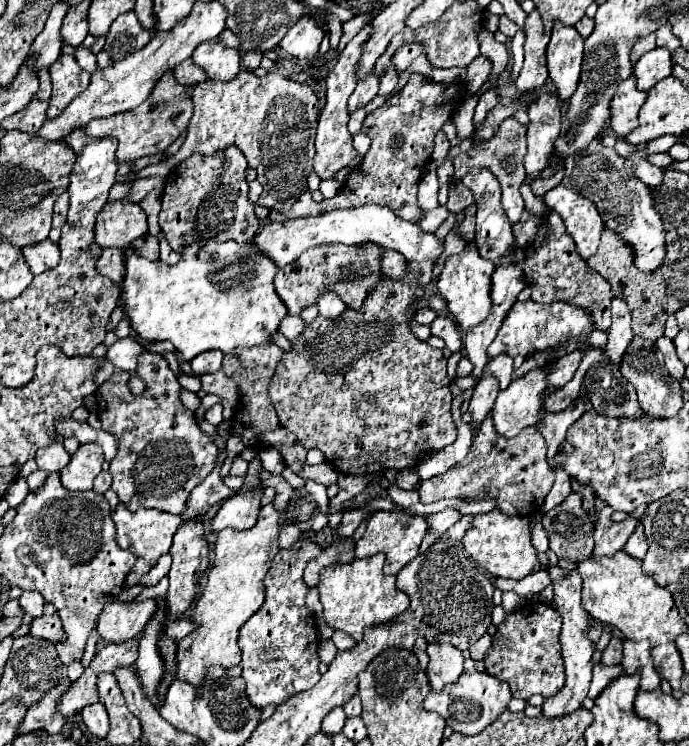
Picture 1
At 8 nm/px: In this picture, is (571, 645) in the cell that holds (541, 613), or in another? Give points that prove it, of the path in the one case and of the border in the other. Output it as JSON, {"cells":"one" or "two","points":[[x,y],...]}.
{"cells":"two","points":[[545,698],[557,695],[564,688],[566,680],[565,665],[561,656],[559,640],[562,620],[560,613],[551,605]]}

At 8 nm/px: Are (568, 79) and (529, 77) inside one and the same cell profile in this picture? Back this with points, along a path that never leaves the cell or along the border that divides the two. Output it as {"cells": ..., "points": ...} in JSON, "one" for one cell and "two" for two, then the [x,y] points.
{"cells":"two","points":[[549,78],[546,51],[548,43],[551,39],[551,34]]}

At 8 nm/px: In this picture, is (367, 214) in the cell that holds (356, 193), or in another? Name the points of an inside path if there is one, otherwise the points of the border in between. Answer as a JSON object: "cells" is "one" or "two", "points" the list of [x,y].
{"cells":"two","points":[[289,216],[305,217],[327,213],[336,209],[361,207],[362,205],[375,203],[387,205],[398,217],[418,224]]}

